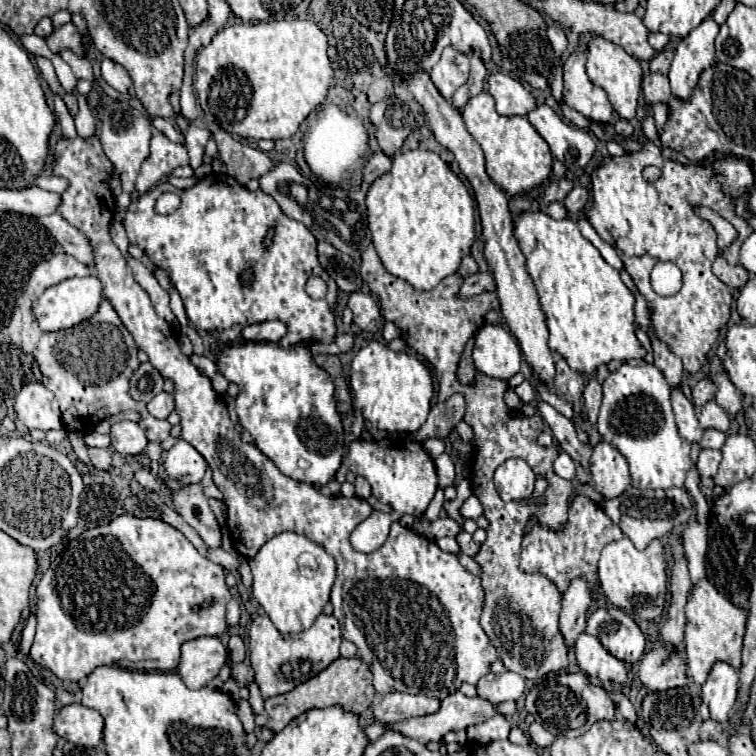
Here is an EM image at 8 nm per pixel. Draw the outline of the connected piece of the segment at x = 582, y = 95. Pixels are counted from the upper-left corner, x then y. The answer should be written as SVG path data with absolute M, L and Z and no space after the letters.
M573 52L563 64L563 102L581 112L591 122L607 124L613 116L605 92L591 84L585 74L585 52Z

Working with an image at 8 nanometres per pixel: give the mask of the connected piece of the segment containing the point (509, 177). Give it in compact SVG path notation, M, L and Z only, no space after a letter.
M481 92L469 98L461 116L465 120L469 134L479 142L479 146L485 152L489 178L509 196L515 196L519 192L529 192L549 178L553 156L549 152L547 142L537 134L537 130L531 126L527 118L523 116L503 118L501 114L497 114L493 96L489 92Z

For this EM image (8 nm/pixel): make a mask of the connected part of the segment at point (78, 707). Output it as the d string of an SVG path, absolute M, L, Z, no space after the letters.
M69 704L55 714L53 730L67 742L95 748L103 738L103 716L83 704Z

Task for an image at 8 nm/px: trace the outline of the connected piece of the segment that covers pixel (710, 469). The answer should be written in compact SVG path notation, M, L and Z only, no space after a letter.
M701 450L697 460L697 470L705 478L713 478L717 474L721 462L721 450Z

